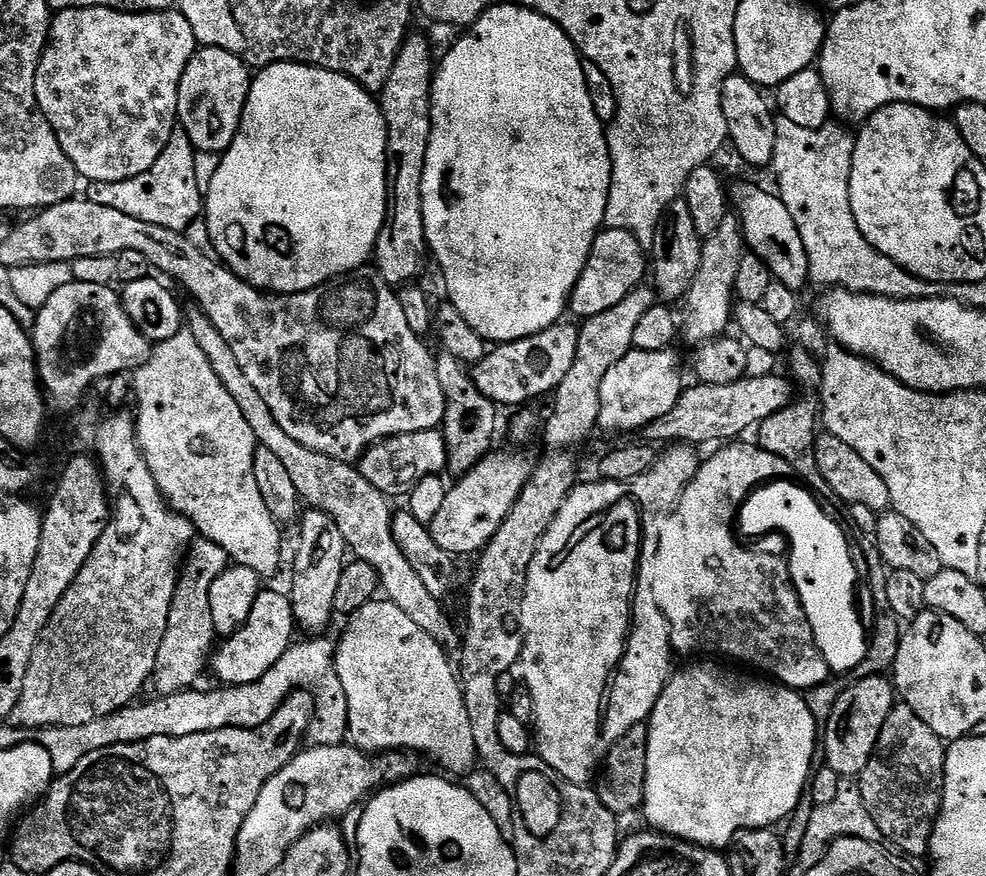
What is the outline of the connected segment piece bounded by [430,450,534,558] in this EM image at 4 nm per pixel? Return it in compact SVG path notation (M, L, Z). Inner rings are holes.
M493 451L482 462L466 475L455 481L456 485L448 488L438 514L434 514L430 531L434 542L442 546L453 558L472 556L484 551L485 546L494 538L498 526L510 514L522 486L532 476L533 461L528 461L520 452Z

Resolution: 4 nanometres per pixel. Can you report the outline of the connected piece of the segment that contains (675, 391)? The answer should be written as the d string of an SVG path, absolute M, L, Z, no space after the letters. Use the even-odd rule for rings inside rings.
M630 351L618 366L610 369L602 382L602 410L600 411L601 429L608 432L632 432L642 430L650 422L670 414L674 402L684 392L686 381L680 373L680 360L675 351L638 352Z

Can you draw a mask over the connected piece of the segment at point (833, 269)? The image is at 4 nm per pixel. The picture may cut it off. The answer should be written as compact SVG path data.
M779 115L775 122L775 154L771 169L778 178L778 195L780 201L790 210L790 218L794 218L794 226L802 234L802 246L806 246L808 259L808 275L811 283L849 288L852 292L865 292L875 296L892 296L896 300L914 300L922 296L941 295L941 285L931 284L928 280L919 280L914 274L902 270L898 262L886 258L858 230L858 222L854 222L854 214L850 206L850 170L852 155L856 141L853 133L840 122L829 122L822 127L806 128L795 125L790 119Z

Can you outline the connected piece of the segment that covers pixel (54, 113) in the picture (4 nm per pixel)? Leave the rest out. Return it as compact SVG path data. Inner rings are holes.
M65 8L57 11L52 18L52 29L48 31L48 45L44 47L42 58L38 62L36 71L36 105L46 122L54 130L66 158L75 166L85 181L93 184L102 182L122 182L150 170L154 162L166 150L170 142L170 134L177 131L178 121L176 107L178 106L178 90L182 82L182 74L190 62L190 58L197 50L194 30L190 30L190 22L178 10L167 12L119 12L117 8Z

